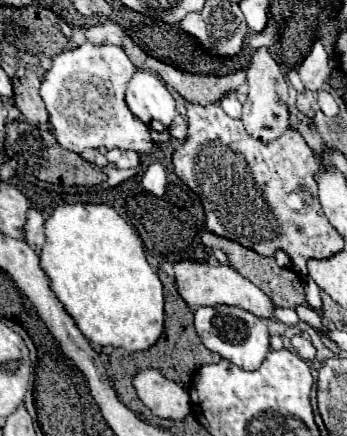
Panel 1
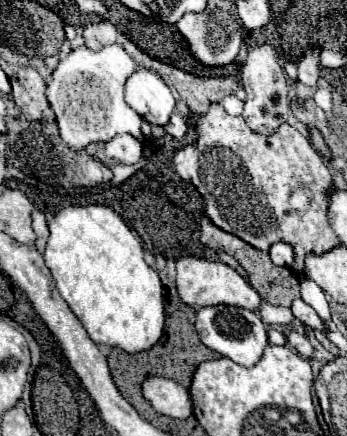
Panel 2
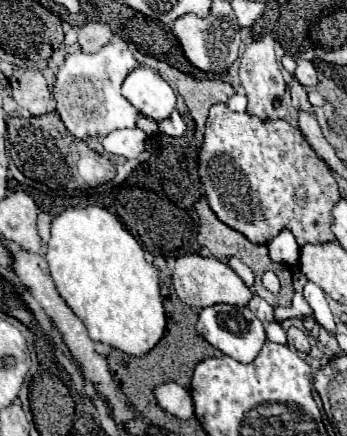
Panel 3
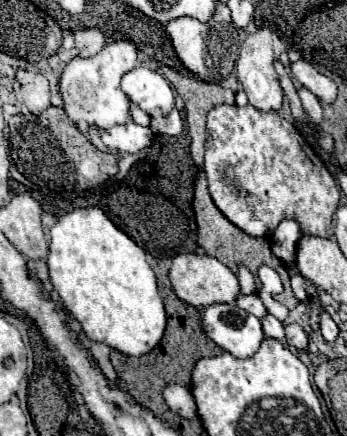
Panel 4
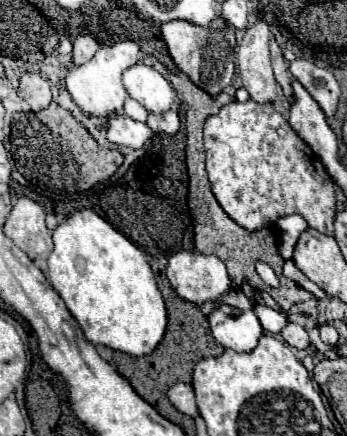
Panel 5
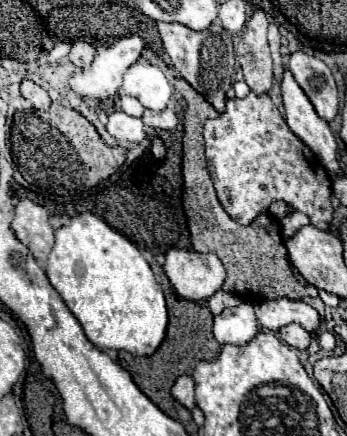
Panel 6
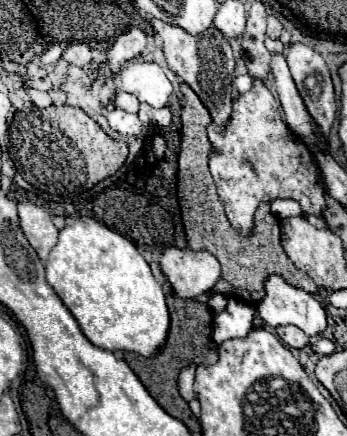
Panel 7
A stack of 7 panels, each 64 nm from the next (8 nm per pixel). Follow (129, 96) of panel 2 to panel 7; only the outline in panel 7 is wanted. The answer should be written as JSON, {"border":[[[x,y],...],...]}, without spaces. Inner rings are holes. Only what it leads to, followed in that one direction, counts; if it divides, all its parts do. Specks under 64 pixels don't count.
{"border":[[[130,62],[120,74],[120,86],[152,108],[164,108],[172,94],[170,80],[154,62]]]}

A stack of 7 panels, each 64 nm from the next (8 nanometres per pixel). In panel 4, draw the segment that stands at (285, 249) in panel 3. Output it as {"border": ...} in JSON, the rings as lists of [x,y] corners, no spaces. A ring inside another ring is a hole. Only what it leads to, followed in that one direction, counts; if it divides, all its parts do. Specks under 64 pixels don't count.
{"border":[[[282,220],[272,236],[272,254],[286,266],[294,266],[298,240],[300,240],[300,226],[294,220]]]}

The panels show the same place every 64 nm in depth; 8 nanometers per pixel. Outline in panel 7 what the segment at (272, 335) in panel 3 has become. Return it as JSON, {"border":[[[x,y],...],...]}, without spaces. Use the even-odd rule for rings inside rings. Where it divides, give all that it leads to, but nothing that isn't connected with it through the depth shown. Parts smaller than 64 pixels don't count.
{"border":[[[280,276],[266,280],[266,298],[256,306],[256,312],[270,328],[294,324],[310,338],[326,328],[326,312],[314,296],[290,286]]]}

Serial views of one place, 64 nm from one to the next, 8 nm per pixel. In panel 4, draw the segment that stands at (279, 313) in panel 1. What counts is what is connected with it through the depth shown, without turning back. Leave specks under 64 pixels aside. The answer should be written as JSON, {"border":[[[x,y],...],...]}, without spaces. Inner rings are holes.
{"border":[[[250,294],[250,296],[240,296],[238,300],[236,300],[236,304],[240,306],[240,308],[244,308],[246,312],[250,312],[250,314],[254,314],[256,318],[264,318],[266,314],[268,314],[268,310],[266,310],[266,306],[264,306],[264,302],[260,300],[260,296],[258,294]]]}

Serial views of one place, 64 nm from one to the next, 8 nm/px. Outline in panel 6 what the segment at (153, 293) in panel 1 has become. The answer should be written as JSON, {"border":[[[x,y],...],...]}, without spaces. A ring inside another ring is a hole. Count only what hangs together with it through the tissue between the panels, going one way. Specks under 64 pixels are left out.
{"border":[[[92,212],[76,214],[68,226],[56,230],[56,244],[48,256],[46,274],[54,290],[62,296],[70,312],[78,318],[86,338],[96,348],[114,348],[126,350],[134,356],[150,356],[164,340],[168,324],[166,300],[148,262],[144,260],[142,251]]]}

